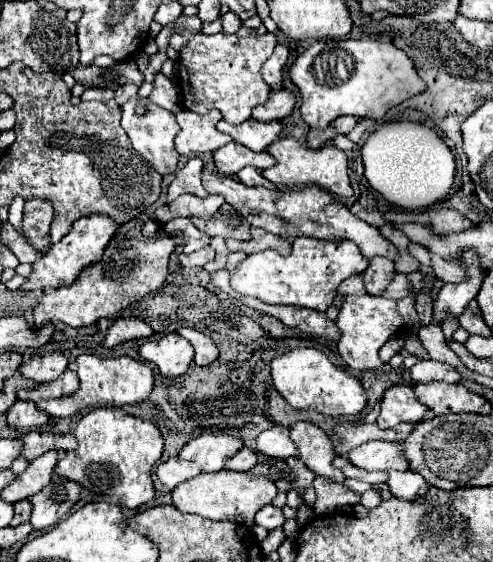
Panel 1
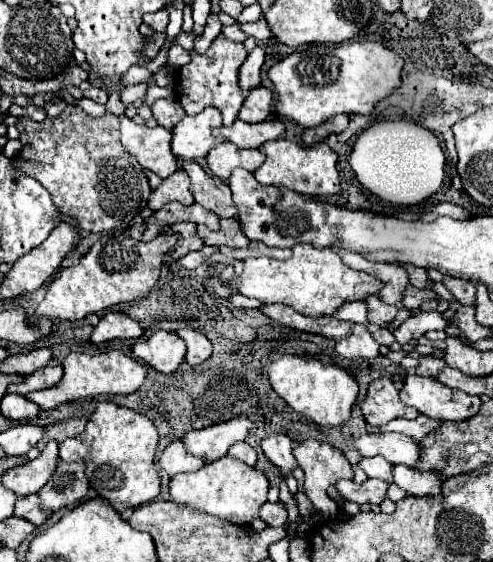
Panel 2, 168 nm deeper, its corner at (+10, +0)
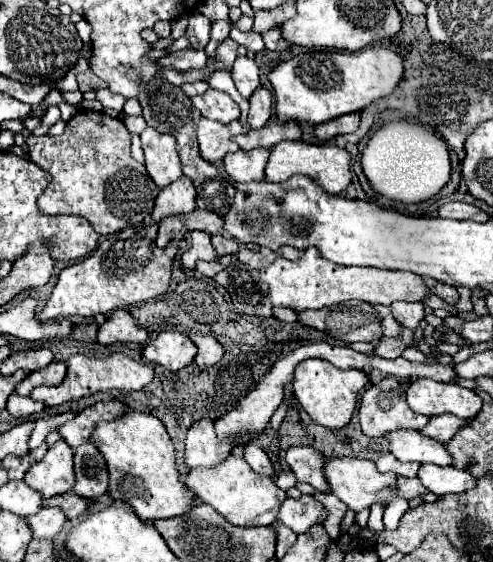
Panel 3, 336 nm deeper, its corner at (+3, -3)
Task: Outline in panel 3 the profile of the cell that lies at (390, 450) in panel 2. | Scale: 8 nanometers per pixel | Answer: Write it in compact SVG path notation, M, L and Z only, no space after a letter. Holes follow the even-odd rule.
M399 429L387 435L391 445L391 453L399 461L417 461L417 463L435 463L435 465L451 465L449 451L443 443L429 439L421 431L415 429Z

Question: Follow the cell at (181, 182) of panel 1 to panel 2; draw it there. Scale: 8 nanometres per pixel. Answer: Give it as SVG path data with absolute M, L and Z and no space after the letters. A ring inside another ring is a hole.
M178 168L172 176L168 176L168 178L152 192L152 196L150 196L150 200L148 200L148 206L150 206L152 210L160 210L162 206L166 206L166 204L172 202L172 200L176 200L176 202L180 202L180 204L184 204L184 206L194 204L194 196L192 196L192 192L190 192L190 176L188 176L182 168Z

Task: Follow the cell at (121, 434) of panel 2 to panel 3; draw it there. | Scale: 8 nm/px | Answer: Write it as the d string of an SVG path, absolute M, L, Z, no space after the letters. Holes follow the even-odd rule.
M129 411L129 415L111 423L101 421L93 431L93 439L109 467L109 495L115 501L129 503L143 521L185 515L195 505L195 493L181 483L173 441L157 417Z

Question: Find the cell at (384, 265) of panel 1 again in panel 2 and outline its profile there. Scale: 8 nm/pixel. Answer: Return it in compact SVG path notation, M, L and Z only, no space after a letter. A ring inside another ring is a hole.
M372 294L364 300L364 304L368 306L368 320L378 324L378 326L388 326L396 314L398 314L398 308L392 306L392 304L386 304L378 294Z

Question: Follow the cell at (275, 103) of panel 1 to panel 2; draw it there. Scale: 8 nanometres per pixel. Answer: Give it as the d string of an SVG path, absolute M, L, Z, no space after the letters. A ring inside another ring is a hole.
M258 86L246 96L246 102L242 104L238 118L246 122L264 122L270 114L270 108L272 108L272 92L264 86Z

